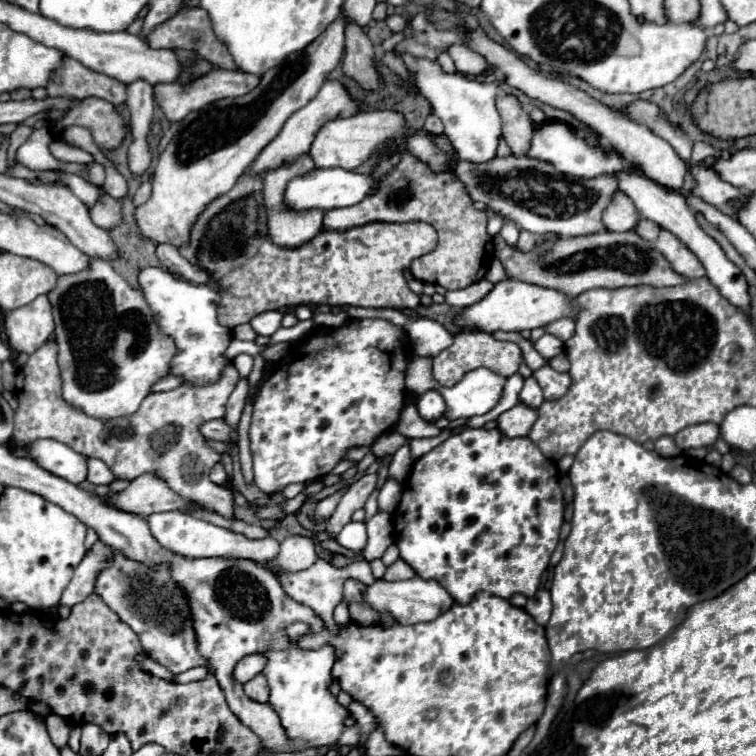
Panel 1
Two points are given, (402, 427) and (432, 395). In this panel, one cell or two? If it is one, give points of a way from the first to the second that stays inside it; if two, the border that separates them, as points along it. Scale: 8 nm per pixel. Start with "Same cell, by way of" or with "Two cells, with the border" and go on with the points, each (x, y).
Two cells, with the border (414, 400), (419, 415), (424, 420), (426, 420), (426, 422), (434, 423)

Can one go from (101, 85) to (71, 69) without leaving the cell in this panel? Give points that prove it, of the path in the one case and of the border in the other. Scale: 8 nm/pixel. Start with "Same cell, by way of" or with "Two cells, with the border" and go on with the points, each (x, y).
Same cell, by way of (88, 77)

